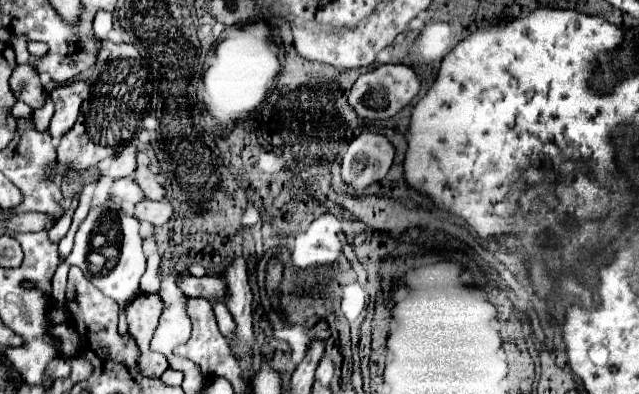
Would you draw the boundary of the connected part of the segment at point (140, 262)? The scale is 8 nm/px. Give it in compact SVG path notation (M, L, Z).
M92 205L88 217L76 233L76 243L66 259L68 265L78 265L86 279L90 279L106 297L114 299L120 307L126 305L140 289L140 277L146 271L146 257L142 253L142 237L138 235L138 219L106 209L104 205Z

